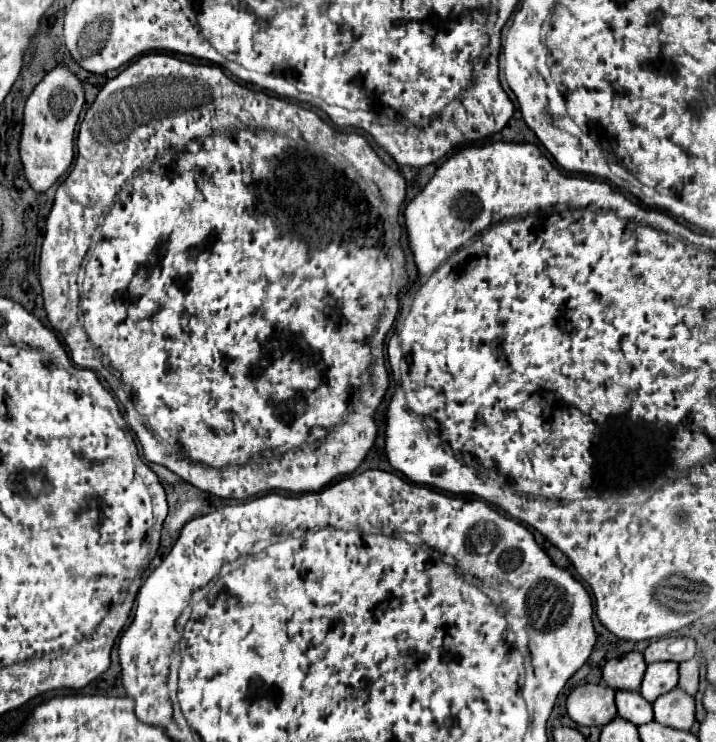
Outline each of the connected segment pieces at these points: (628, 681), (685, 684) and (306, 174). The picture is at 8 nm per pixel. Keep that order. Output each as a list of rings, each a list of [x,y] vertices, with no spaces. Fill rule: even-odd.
[[[632,651],[620,659],[610,659],[602,669],[602,681],[614,691],[638,691],[646,671],[642,653]]]
[[[690,659],[690,661],[680,663],[678,673],[680,673],[678,687],[684,689],[684,693],[688,693],[688,695],[696,695],[696,691],[698,691],[698,661]]]
[[[146,53],[146,55],[140,55],[140,57],[138,57],[138,59],[136,59],[136,61],[132,61],[132,63],[130,63],[130,65],[128,65],[128,67],[126,67],[126,69],[124,69],[124,71],[122,71],[122,73],[120,73],[120,75],[118,75],[118,77],[114,77],[114,79],[110,79],[110,81],[108,81],[108,83],[106,83],[106,85],[104,85],[104,87],[102,87],[102,91],[100,91],[100,93],[98,93],[98,97],[96,97],[96,101],[94,101],[94,103],[92,103],[92,105],[90,105],[90,109],[88,109],[88,111],[86,111],[86,115],[84,115],[84,121],[82,121],[82,123],[80,123],[80,131],[78,131],[78,143],[76,143],[76,145],[78,145],[78,157],[76,157],[76,163],[74,163],[74,169],[72,169],[72,171],[70,171],[70,173],[68,173],[68,177],[66,177],[66,179],[64,179],[64,183],[62,183],[62,185],[60,185],[60,187],[58,187],[58,191],[56,191],[56,197],[54,197],[54,205],[52,205],[52,209],[50,209],[50,213],[48,213],[48,219],[46,219],[46,235],[44,235],[44,243],[42,243],[42,253],[40,253],[40,265],[38,265],[38,279],[40,279],[40,285],[42,285],[42,297],[44,297],[44,309],[46,309],[46,315],[48,315],[48,321],[50,321],[50,325],[52,325],[52,327],[54,327],[54,329],[56,329],[56,331],[58,331],[58,333],[60,333],[60,337],[62,337],[62,339],[64,339],[64,343],[66,343],[66,347],[68,347],[68,351],[70,351],[70,357],[72,357],[72,361],[74,361],[74,363],[76,363],[76,365],[80,365],[80,367],[87,367],[87,368],[88,368],[88,369],[92,369],[92,370],[94,370],[94,367],[95,367],[95,368],[96,368],[96,369],[97,369],[97,370],[98,370],[98,371],[100,371],[100,372],[101,372],[101,373],[102,373],[102,374],[104,374],[104,371],[103,371],[103,367],[105,367],[105,368],[107,368],[107,369],[110,369],[110,373],[112,373],[112,375],[114,375],[114,377],[116,377],[116,379],[118,379],[118,381],[120,381],[120,386],[118,386],[118,387],[117,387],[117,388],[118,388],[118,389],[122,389],[122,391],[124,391],[124,393],[126,393],[126,397],[124,397],[124,399],[126,399],[126,405],[130,405],[130,407],[128,407],[128,409],[132,409],[132,411],[130,411],[130,413],[128,413],[128,425],[130,425],[130,427],[132,427],[132,429],[134,429],[134,431],[136,431],[136,437],[138,437],[138,441],[140,441],[140,445],[142,445],[142,453],[144,453],[144,457],[146,457],[146,461],[150,461],[150,463],[158,463],[158,465],[164,465],[164,467],[166,467],[166,469],[170,469],[170,471],[172,471],[172,473],[176,473],[176,475],[178,475],[178,477],[180,477],[180,479],[184,479],[184,481],[188,481],[188,483],[192,483],[192,485],[194,485],[194,487],[198,487],[198,489],[200,489],[200,491],[206,491],[206,493],[212,493],[212,495],[216,495],[216,497],[222,497],[222,499],[250,499],[250,497],[256,497],[256,495],[260,495],[260,493],[262,493],[262,495],[266,495],[266,493],[272,493],[272,491],[292,491],[292,493],[308,493],[308,491],[320,491],[320,489],[322,489],[322,487],[324,487],[324,485],[328,485],[328,483],[330,483],[330,481],[332,481],[332,479],[336,479],[336,477],[338,477],[338,475],[348,475],[348,473],[352,473],[352,471],[356,471],[356,469],[358,469],[358,467],[360,467],[360,463],[362,463],[362,461],[364,461],[364,457],[366,457],[366,453],[368,453],[368,451],[370,451],[370,447],[372,447],[372,445],[374,445],[374,439],[376,439],[376,435],[378,435],[378,423],[376,423],[376,409],[378,409],[378,405],[380,405],[380,403],[382,403],[382,399],[384,399],[384,395],[386,395],[386,391],[388,391],[388,387],[390,387],[390,375],[388,375],[388,371],[386,371],[386,365],[384,365],[384,340],[385,340],[385,339],[386,339],[386,333],[388,333],[388,331],[390,331],[390,329],[392,329],[392,326],[393,326],[393,323],[394,323],[394,322],[395,322],[395,320],[396,320],[396,318],[397,318],[397,316],[398,316],[398,313],[399,313],[399,301],[398,301],[398,293],[400,293],[400,289],[402,289],[402,287],[406,287],[406,283],[408,283],[408,273],[406,273],[406,259],[404,259],[404,253],[402,253],[402,247],[400,247],[400,223],[398,223],[398,213],[400,213],[400,207],[402,207],[402,203],[404,203],[404,199],[406,199],[406,183],[404,183],[404,177],[402,177],[402,175],[401,175],[401,173],[400,173],[400,172],[399,172],[399,170],[397,170],[397,169],[392,169],[392,167],[388,167],[388,165],[386,165],[386,163],[384,163],[384,159],[382,159],[382,157],[380,157],[380,155],[378,155],[378,153],[376,153],[376,151],[374,151],[374,149],[372,149],[372,147],[370,147],[370,145],[368,145],[368,143],[366,143],[366,137],[362,137],[362,135],[358,135],[358,133],[338,133],[338,131],[334,131],[334,129],[330,129],[330,125],[328,125],[328,127],[320,127],[320,121],[322,121],[322,119],[320,119],[320,117],[318,117],[318,115],[316,115],[316,113],[314,113],[314,111],[310,111],[310,109],[304,109],[304,107],[300,107],[300,105],[294,105],[294,103],[288,103],[288,101],[286,101],[286,99],[284,99],[284,101],[268,101],[268,99],[280,99],[280,97],[276,97],[276,95],[268,95],[268,93],[264,93],[264,91],[256,91],[256,89],[250,89],[250,87],[246,87],[246,85],[240,85],[240,83],[236,83],[236,81],[232,81],[232,79],[230,79],[230,77],[228,77],[228,75],[226,75],[226,73],[224,73],[224,71],[222,71],[222,67],[218,67],[218,65],[194,65],[194,63],[186,63],[186,61],[180,61],[180,59],[176,59],[176,57],[172,57],[172,55],[166,55],[166,53]],[[216,115],[218,115],[218,125],[220,125],[220,123],[222,123],[222,125],[234,125],[234,123],[238,123],[238,121],[240,121],[240,123],[244,123],[244,125],[246,125],[246,127],[252,127],[252,129],[244,129],[244,127],[242,127],[242,129],[238,129],[238,131],[236,131],[236,127],[228,127],[228,129],[220,129],[220,131],[216,131],[216,133],[212,133],[212,131],[213,131],[213,130],[212,130],[212,128],[211,128],[211,123],[212,123],[212,117],[216,117]],[[312,117],[318,117],[318,127],[310,127],[310,121],[312,121]],[[294,129],[298,129],[298,131],[300,131],[300,133],[302,133],[302,137],[304,137],[304,139],[306,139],[306,141],[310,141],[310,143],[318,143],[318,141],[316,141],[316,137],[318,137],[318,135],[320,135],[320,137],[322,137],[322,141],[324,141],[324,149],[316,149],[316,147],[306,147],[306,145],[300,145],[300,143],[296,143],[296,141],[294,141],[294,139],[290,139],[290,137],[288,137],[288,135],[284,135],[284,133],[292,133],[292,131],[294,131]],[[266,191],[268,191],[268,193],[270,193],[270,199],[268,199],[268,201],[270,201],[270,203],[272,203],[272,205],[276,205],[276,209],[268,209],[268,205],[266,205]],[[206,467],[210,467],[210,469],[214,469],[214,473],[206,473]]]

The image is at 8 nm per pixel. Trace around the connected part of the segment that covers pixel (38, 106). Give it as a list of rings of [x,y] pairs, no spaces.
[[[64,65],[48,71],[36,85],[24,105],[24,121],[20,135],[20,161],[30,187],[36,193],[50,189],[62,177],[74,159],[74,129],[84,105],[84,89],[78,77]]]

